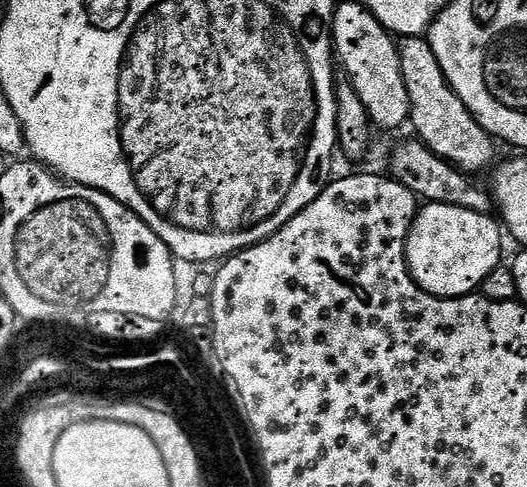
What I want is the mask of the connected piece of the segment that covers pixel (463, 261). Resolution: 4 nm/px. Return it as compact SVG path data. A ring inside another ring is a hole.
M434 201L422 204L405 240L405 262L409 265L409 273L416 279L417 286L436 297L468 297L476 294L483 279L487 279L487 275L491 275L491 271L495 271L502 264L503 229L493 219L488 213L476 213L467 207L451 207L447 203Z

